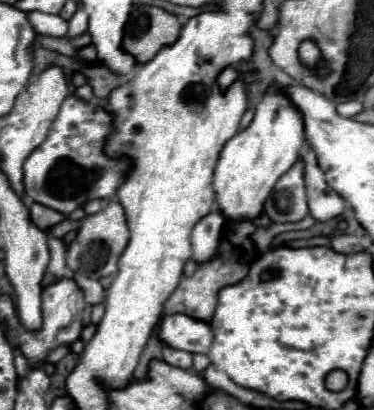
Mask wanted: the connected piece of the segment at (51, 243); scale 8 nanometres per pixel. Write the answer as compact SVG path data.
M50 236L48 238L48 248L50 248L50 264L44 276L44 286L46 282L50 282L50 278L64 278L68 276L68 268L66 268L66 244L62 238Z

